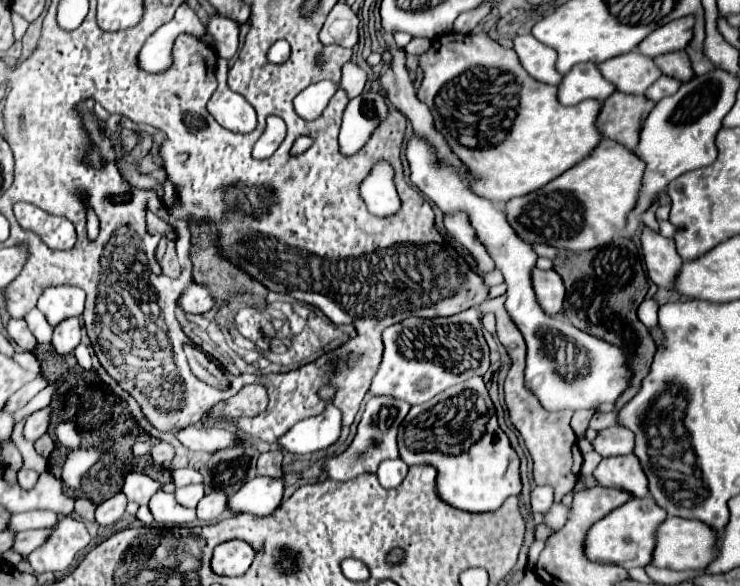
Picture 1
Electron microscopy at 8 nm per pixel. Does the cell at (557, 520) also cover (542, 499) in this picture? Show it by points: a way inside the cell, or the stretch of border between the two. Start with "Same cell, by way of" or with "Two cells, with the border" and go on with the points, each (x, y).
Two cells, with the border (542, 524), (543, 514), (545, 514), (545, 512), (547, 512), (547, 510), (549, 510), (549, 508), (554, 503)

